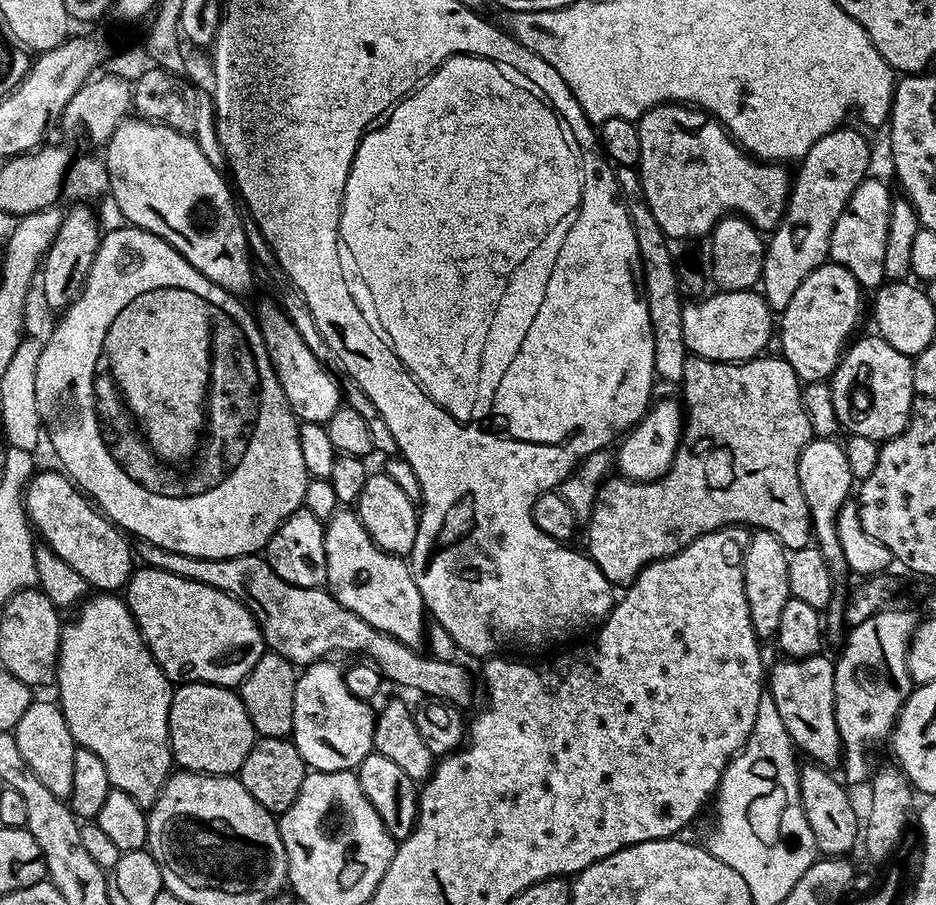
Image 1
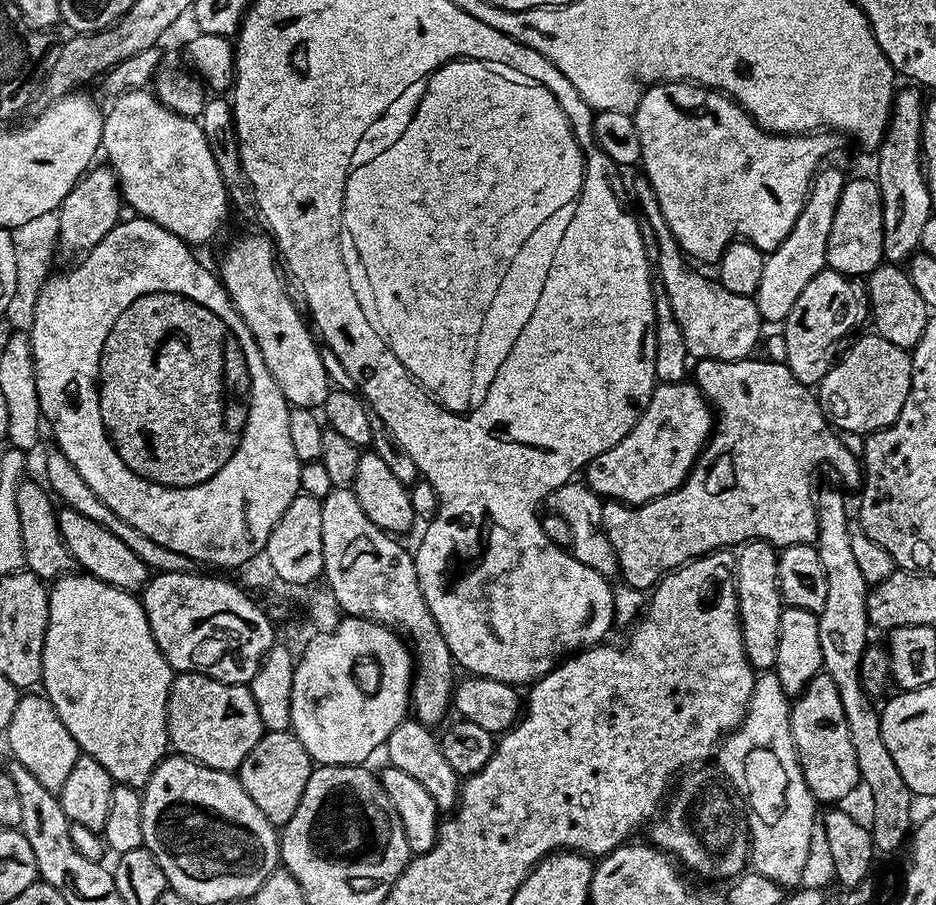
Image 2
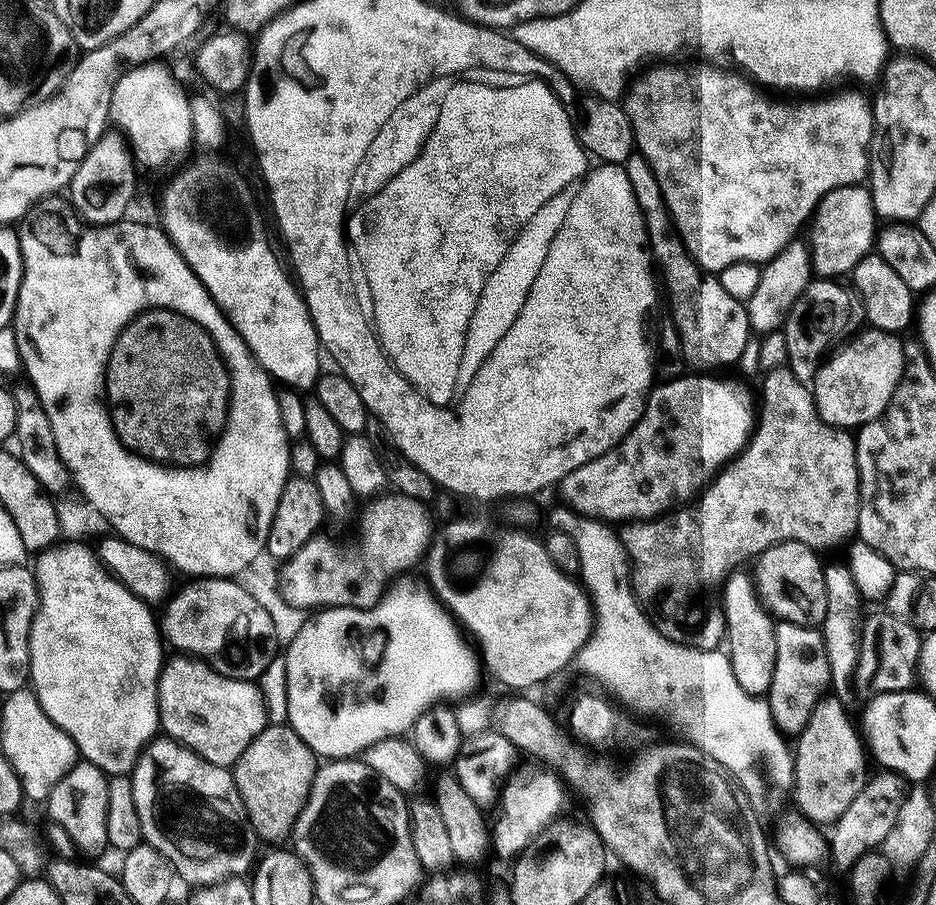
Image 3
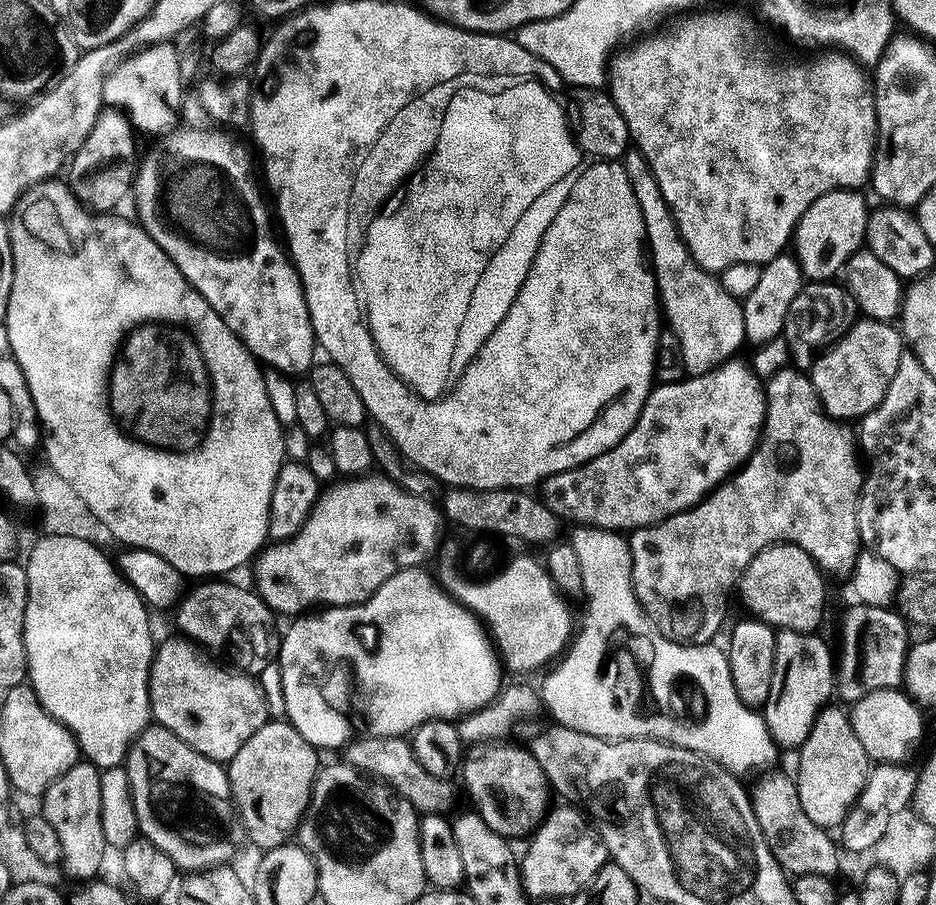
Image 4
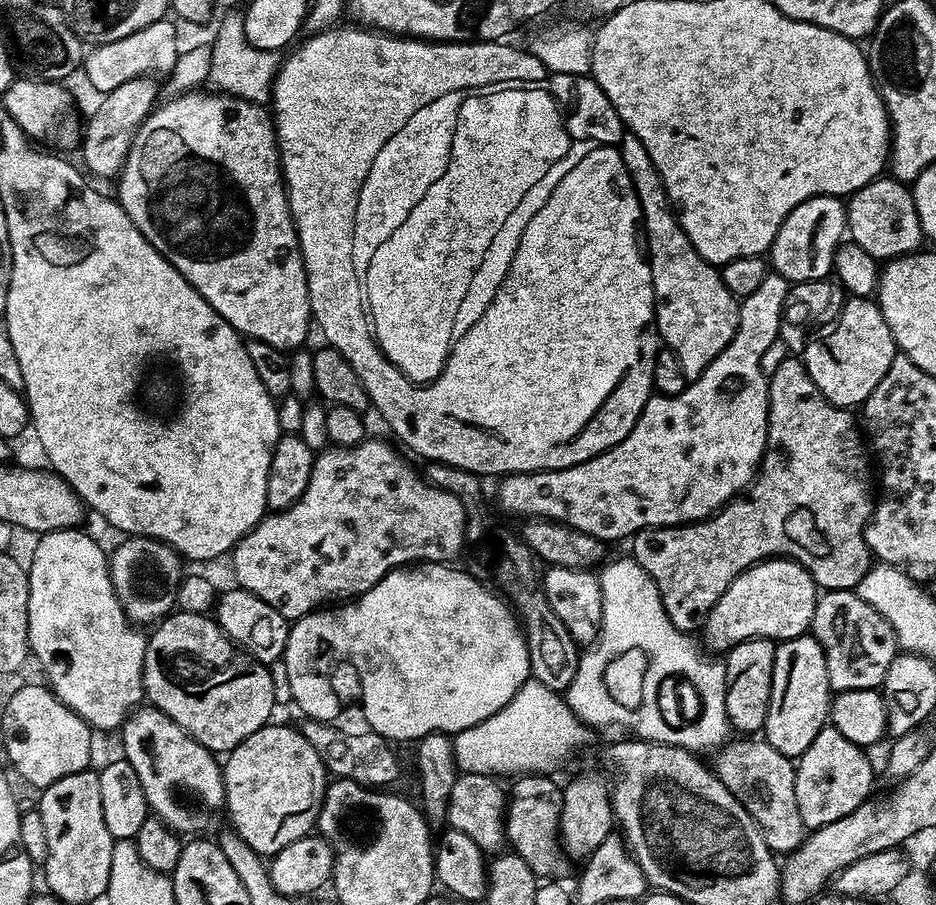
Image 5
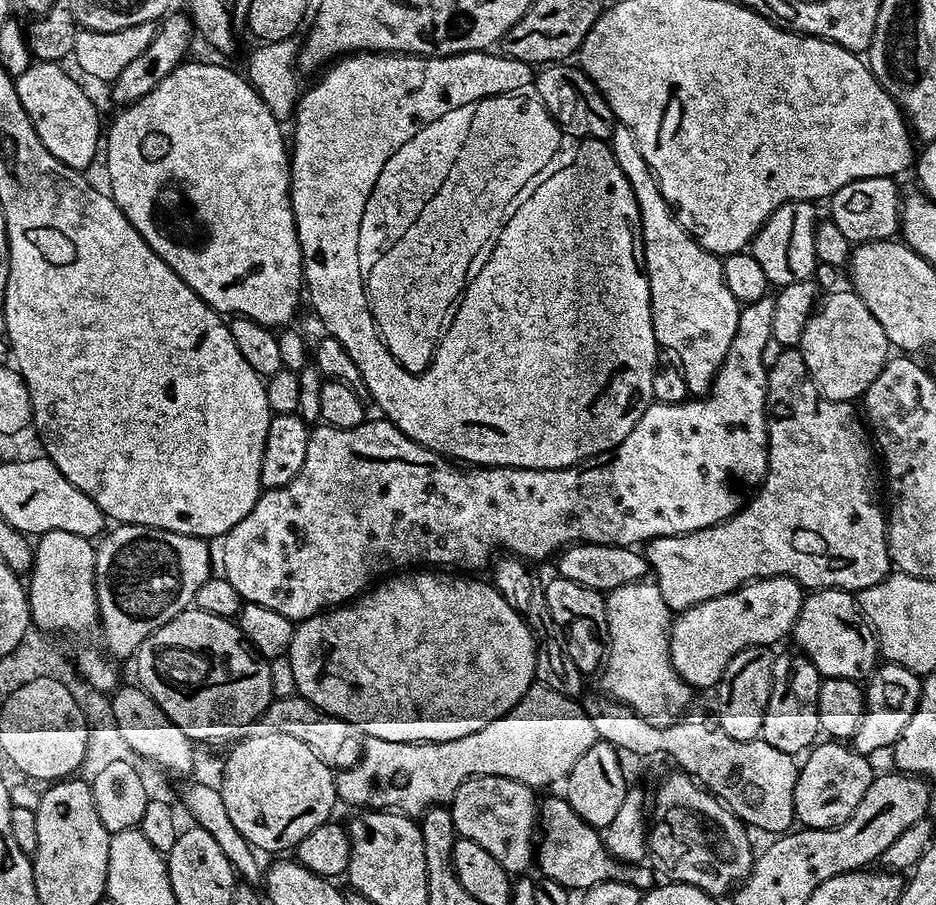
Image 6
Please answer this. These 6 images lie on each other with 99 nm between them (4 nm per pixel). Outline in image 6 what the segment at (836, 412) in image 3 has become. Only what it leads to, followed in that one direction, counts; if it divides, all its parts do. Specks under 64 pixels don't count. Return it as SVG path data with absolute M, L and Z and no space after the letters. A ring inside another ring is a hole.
M854 290L825 295L802 330L799 350L821 396L827 400L856 402L878 378L890 359L890 345L878 318Z

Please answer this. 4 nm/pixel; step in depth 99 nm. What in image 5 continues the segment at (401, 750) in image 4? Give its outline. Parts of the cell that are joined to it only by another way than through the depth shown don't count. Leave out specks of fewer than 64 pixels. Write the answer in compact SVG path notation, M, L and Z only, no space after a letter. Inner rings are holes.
M304 718L301 721L301 724L298 724L298 731L306 738L306 742L310 742L310 746L314 746L325 769L333 777L353 780L365 786L392 786L392 783L399 778L400 760L392 749L395 747L377 732L371 730L344 732L339 736L336 733L335 723L311 718Z

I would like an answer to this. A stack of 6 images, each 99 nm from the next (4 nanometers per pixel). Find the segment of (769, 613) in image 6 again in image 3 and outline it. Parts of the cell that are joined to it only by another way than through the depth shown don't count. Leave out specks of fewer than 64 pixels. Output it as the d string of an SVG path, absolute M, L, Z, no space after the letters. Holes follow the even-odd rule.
M782 540L760 553L755 561L756 593L760 595L761 604L777 621L814 628L826 618L825 565L816 556L819 556L817 549L797 540Z

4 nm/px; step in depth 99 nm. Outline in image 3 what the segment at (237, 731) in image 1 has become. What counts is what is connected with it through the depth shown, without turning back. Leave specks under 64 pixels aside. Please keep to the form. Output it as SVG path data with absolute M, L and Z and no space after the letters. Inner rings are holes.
M187 654L165 659L158 682L161 729L211 764L235 765L236 759L268 727L267 706L259 683L218 674L211 664Z

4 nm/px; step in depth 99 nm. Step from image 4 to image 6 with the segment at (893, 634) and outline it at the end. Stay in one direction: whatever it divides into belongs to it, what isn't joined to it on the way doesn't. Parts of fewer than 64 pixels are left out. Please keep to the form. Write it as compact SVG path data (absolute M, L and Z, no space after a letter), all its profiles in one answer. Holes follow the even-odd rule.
M843 588L809 591L796 619L795 636L800 643L799 651L812 661L821 677L864 682L877 671L878 637L860 611L857 601Z

